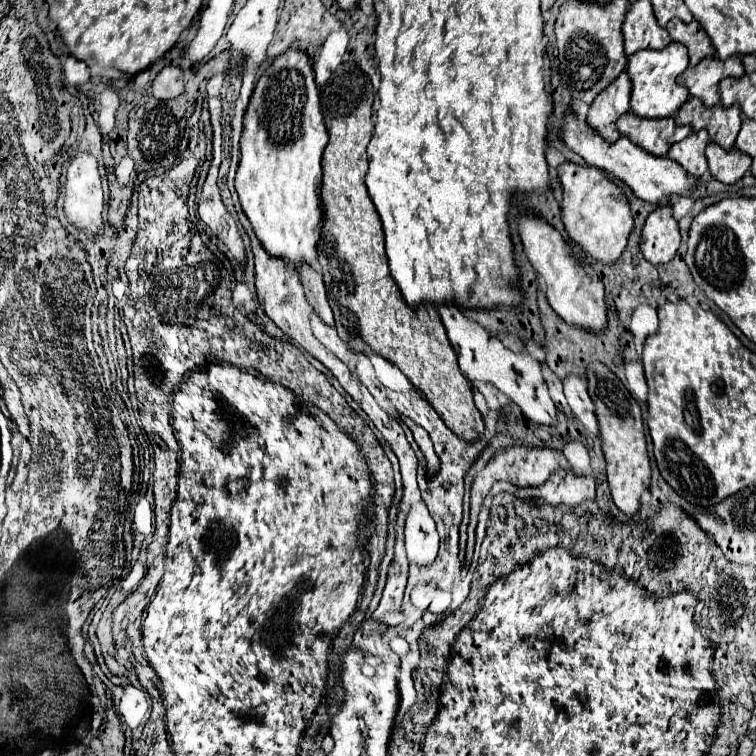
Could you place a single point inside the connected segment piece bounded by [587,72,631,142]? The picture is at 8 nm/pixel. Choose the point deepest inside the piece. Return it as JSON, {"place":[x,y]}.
{"place":[612,102]}

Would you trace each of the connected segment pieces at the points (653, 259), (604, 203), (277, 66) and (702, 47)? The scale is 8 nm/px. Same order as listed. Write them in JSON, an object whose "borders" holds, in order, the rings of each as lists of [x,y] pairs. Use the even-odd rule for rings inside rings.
{"borders":[[[[661,204],[655,208],[641,230],[641,252],[651,264],[669,262],[681,244],[679,226],[671,216],[671,208]]],[[[565,162],[557,166],[557,172],[563,188],[563,200],[559,208],[567,234],[577,244],[581,244],[583,252],[587,252],[595,260],[603,264],[613,264],[623,254],[627,238],[633,230],[633,218],[623,190],[615,186],[601,170],[595,170],[591,166]]],[[[297,46],[287,48],[273,64],[263,72],[259,78],[245,118],[243,118],[243,136],[239,142],[241,160],[237,166],[235,176],[235,190],[239,194],[241,208],[249,218],[255,236],[261,240],[263,248],[271,254],[279,254],[279,258],[291,258],[295,266],[301,260],[315,264],[317,262],[317,242],[321,234],[321,200],[319,200],[319,186],[321,186],[321,156],[327,146],[327,130],[321,118],[319,108],[319,92],[315,86],[315,74],[311,66],[311,58],[307,52],[299,50]]],[[[673,18],[667,24],[667,32],[671,34],[673,42],[679,42],[679,44],[687,46],[687,50],[689,50],[689,66],[699,64],[707,56],[715,56],[715,48],[713,48],[707,32],[701,28],[699,22],[693,20],[691,24],[685,24],[683,20]]]]}

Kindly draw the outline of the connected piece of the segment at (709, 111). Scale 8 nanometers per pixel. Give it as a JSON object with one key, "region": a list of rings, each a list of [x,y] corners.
{"region":[[[717,104],[711,108],[703,108],[703,120],[705,128],[709,132],[709,138],[719,144],[725,150],[731,150],[735,146],[735,138],[741,130],[741,110],[739,104],[733,104],[729,108]]]}

